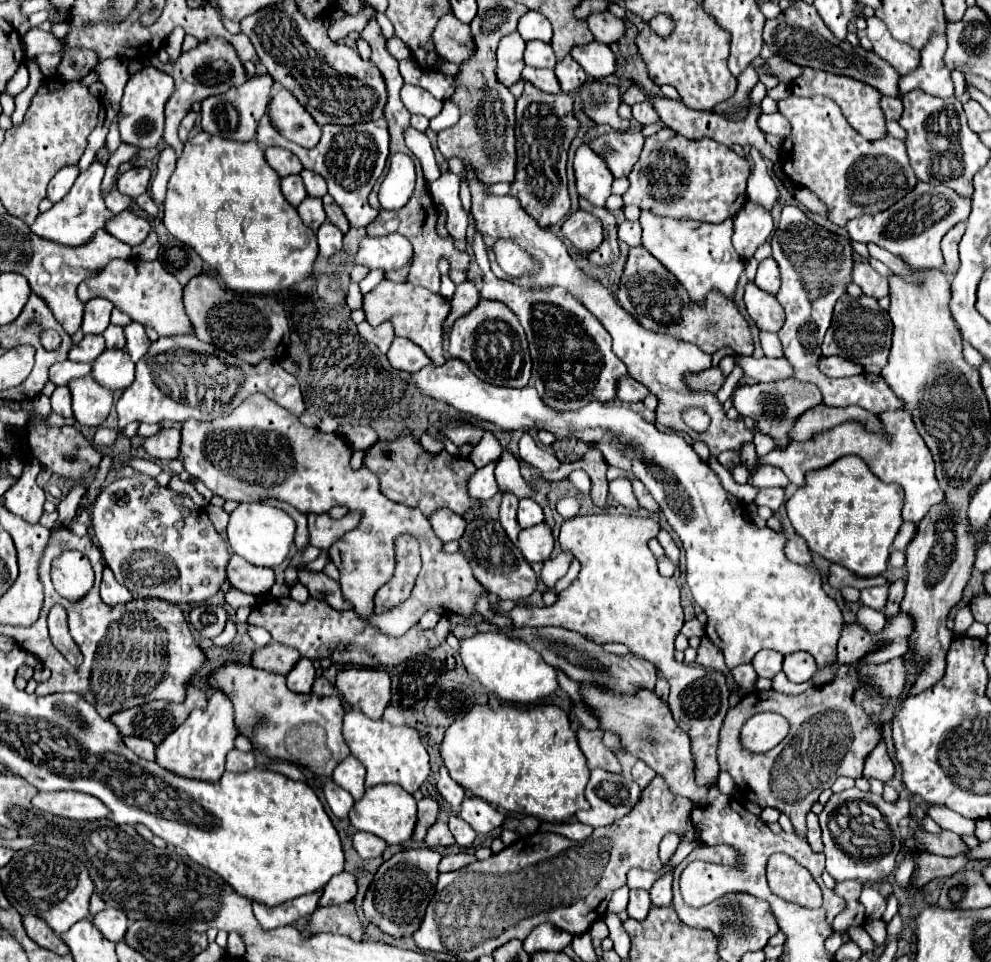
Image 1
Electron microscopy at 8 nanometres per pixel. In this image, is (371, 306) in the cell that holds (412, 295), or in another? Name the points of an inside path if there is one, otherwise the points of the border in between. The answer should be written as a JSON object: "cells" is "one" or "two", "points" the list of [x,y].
{"cells":"one","points":[[395,305]]}

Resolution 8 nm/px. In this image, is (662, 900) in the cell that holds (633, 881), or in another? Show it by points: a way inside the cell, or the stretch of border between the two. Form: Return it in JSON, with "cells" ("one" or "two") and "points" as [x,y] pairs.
{"cells":"two","points":[[649,891],[654,882],[661,878],[665,871],[671,869]]}

